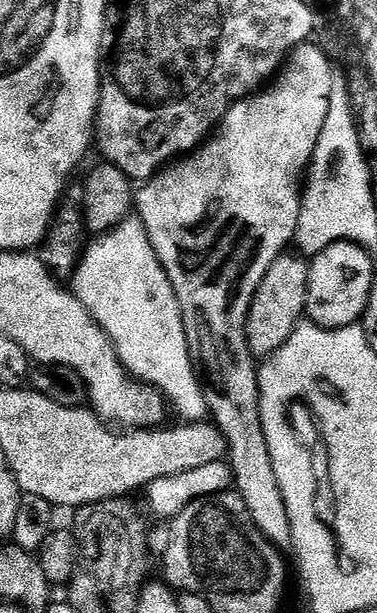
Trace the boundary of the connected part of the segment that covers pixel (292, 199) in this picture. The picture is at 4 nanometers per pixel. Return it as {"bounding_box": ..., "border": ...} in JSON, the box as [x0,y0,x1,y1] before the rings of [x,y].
{"bounding_box":[136,43,335,547],"border":[[[307,43],[299,45],[289,57],[286,58],[280,72],[261,91],[238,101],[233,107],[222,116],[222,121],[210,134],[209,138],[202,142],[192,153],[185,154],[181,159],[165,166],[161,171],[154,174],[149,181],[145,182],[136,193],[136,215],[144,223],[148,231],[148,239],[152,243],[152,251],[160,259],[172,287],[176,291],[176,299],[180,303],[182,322],[186,332],[186,342],[190,348],[190,358],[194,361],[194,371],[198,374],[198,383],[202,387],[202,394],[206,400],[206,407],[213,424],[217,425],[226,439],[226,457],[231,470],[234,472],[233,488],[239,497],[242,498],[244,507],[258,528],[275,547],[290,545],[292,539],[292,523],[288,519],[288,507],[284,503],[284,495],[280,491],[280,483],[276,483],[276,471],[272,467],[272,459],[268,451],[268,439],[264,439],[264,427],[260,419],[260,387],[258,386],[259,366],[256,358],[248,347],[246,338],[246,320],[252,299],[256,295],[256,287],[260,287],[260,279],[272,267],[276,258],[291,248],[296,227],[300,219],[300,207],[302,206],[301,192],[304,188],[304,174],[309,170],[310,162],[314,160],[314,152],[318,146],[318,140],[324,127],[324,119],[328,119],[330,102],[335,96],[334,93],[334,69],[331,58],[318,43]]]}

